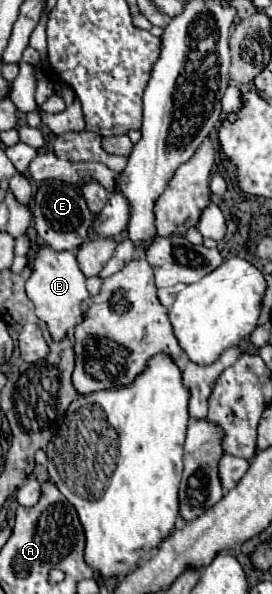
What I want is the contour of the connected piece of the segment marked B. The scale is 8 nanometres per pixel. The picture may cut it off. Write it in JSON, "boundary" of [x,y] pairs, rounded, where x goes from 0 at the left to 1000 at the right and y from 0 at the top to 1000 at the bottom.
{"boundary":[[[180,416],[143,419],[136,436],[121,443],[121,460],[99,470],[99,500],[129,513],[129,527],[151,540],[173,544],[173,554],[188,561],[195,574],[232,574],[261,564],[261,557],[313,540],[305,510],[327,507],[335,493],[313,483],[313,463],[298,460],[276,426],[261,423],[195,423]]]}

